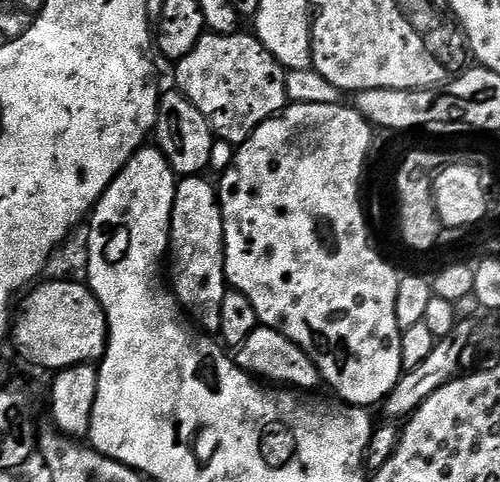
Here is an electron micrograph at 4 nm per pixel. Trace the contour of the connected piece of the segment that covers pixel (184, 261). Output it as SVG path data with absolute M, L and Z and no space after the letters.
M206 176L185 177L176 184L175 198L173 199L173 215L171 216L171 243L169 246L169 285L175 294L176 301L188 314L189 312L195 316L195 321L199 324L198 328L208 335L218 334L221 327L221 303L225 299L225 295L229 292L227 276L225 275L225 255L223 254L223 216L221 215L221 207L219 206L219 194L216 186L206 181Z

